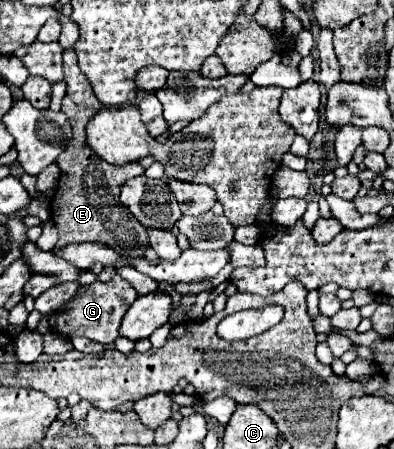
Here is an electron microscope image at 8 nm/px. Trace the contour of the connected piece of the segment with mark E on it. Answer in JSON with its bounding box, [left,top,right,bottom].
[50,158,148,256]

